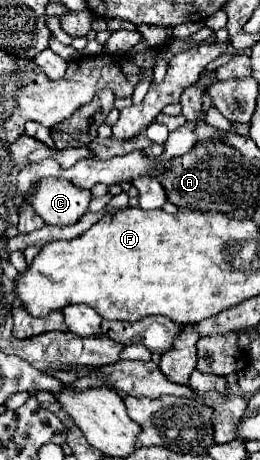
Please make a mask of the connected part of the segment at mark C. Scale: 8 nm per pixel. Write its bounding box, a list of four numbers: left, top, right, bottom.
[29,179,91,225]

